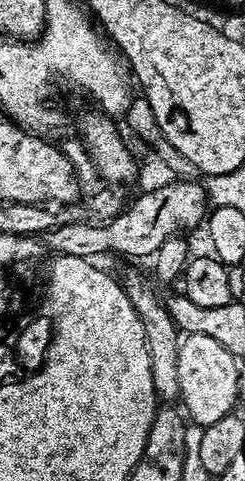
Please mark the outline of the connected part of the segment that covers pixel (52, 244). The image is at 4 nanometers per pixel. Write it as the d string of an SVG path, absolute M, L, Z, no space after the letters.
M173 179L172 184L164 184L153 192L144 192L136 201L129 203L124 211L115 219L107 222L77 222L75 224L60 224L57 228L51 228L39 233L38 239L41 249L52 251L56 256L83 256L85 258L97 258L103 252L116 251L120 256L148 256L155 257L158 246L166 242L172 236L188 234L191 228L196 228L205 223L210 211L209 198L205 192L205 185L195 179Z

